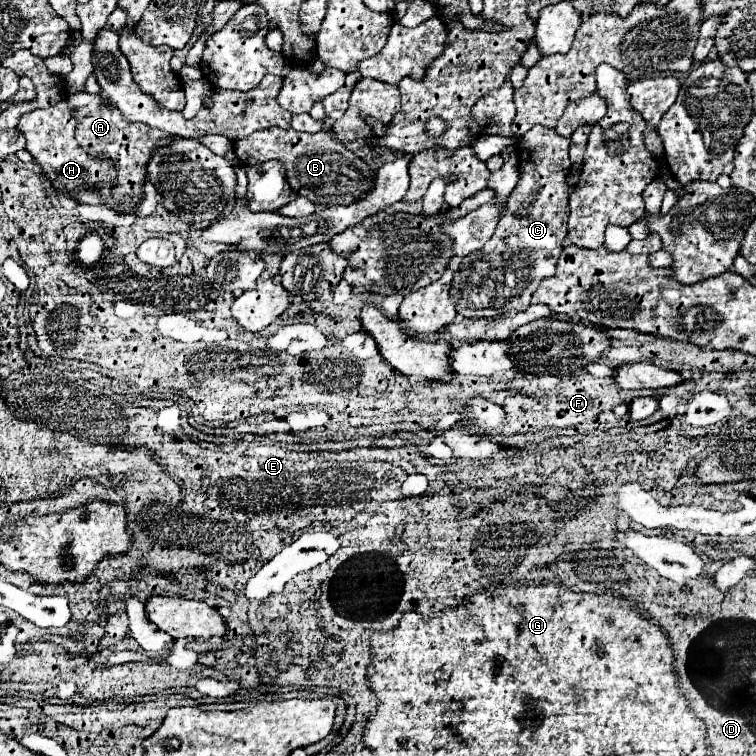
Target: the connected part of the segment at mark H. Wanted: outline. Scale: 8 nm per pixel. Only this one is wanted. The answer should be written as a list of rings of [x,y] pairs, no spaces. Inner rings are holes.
[[[68,98],[56,102],[56,106],[44,108],[44,110],[32,110],[28,114],[22,114],[16,126],[26,136],[26,150],[34,156],[38,166],[44,170],[48,182],[58,194],[64,194],[78,204],[94,204],[100,206],[100,202],[108,204],[112,200],[112,186],[116,180],[116,166],[110,160],[92,158],[86,154],[80,144],[74,138],[76,130],[76,118],[72,116],[72,108],[68,106]]]

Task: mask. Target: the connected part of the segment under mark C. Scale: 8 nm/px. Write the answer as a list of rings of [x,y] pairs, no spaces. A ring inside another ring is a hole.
[[[594,92],[580,102],[568,104],[554,128],[560,136],[544,126],[534,126],[522,136],[522,140],[518,142],[520,182],[508,198],[508,206],[496,226],[496,232],[482,250],[472,252],[468,258],[464,258],[460,270],[454,272],[452,302],[456,306],[456,312],[466,318],[452,322],[444,330],[450,338],[460,342],[506,340],[518,326],[526,322],[526,314],[520,310],[526,310],[530,306],[530,298],[540,280],[554,276],[556,260],[564,248],[562,242],[568,234],[568,138],[580,124],[596,124],[600,118],[604,118],[606,110],[608,106],[604,98]],[[506,312],[520,314],[512,318],[502,316]]]

